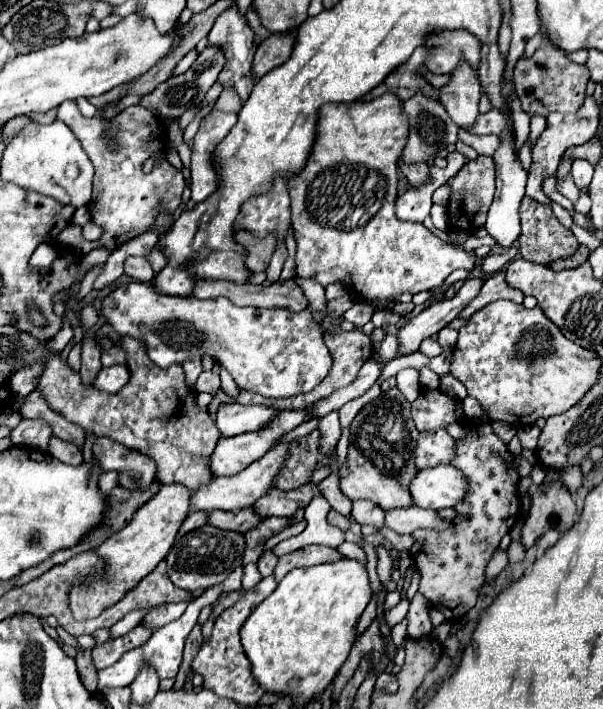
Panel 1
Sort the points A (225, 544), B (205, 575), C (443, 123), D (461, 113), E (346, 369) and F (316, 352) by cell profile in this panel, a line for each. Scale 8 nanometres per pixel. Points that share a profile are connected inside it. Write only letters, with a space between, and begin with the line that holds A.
A B
C
D
E
F

